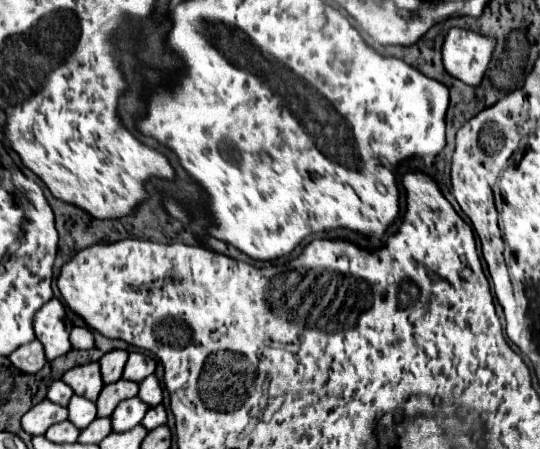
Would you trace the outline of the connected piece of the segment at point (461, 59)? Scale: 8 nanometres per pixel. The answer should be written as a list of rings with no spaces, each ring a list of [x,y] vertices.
[[[452,28],[442,46],[444,70],[452,78],[462,80],[468,86],[478,86],[490,62],[492,50],[494,50],[492,38]]]

